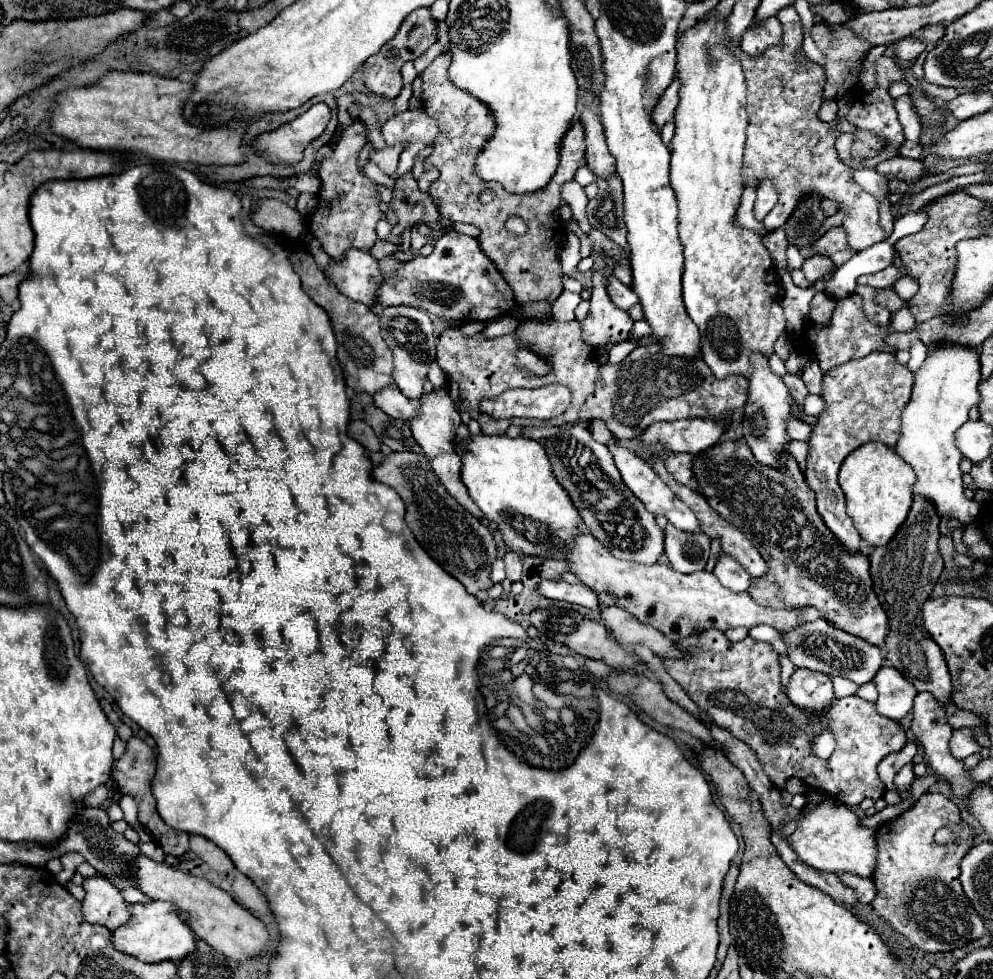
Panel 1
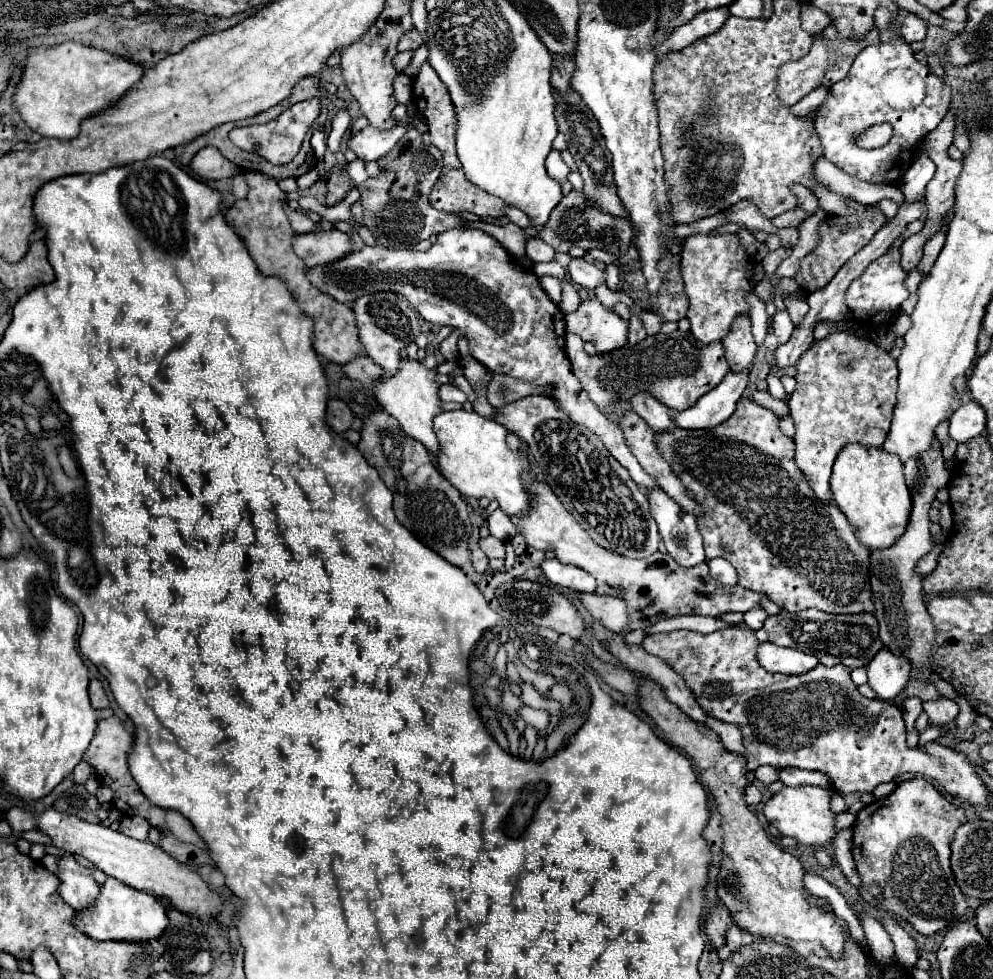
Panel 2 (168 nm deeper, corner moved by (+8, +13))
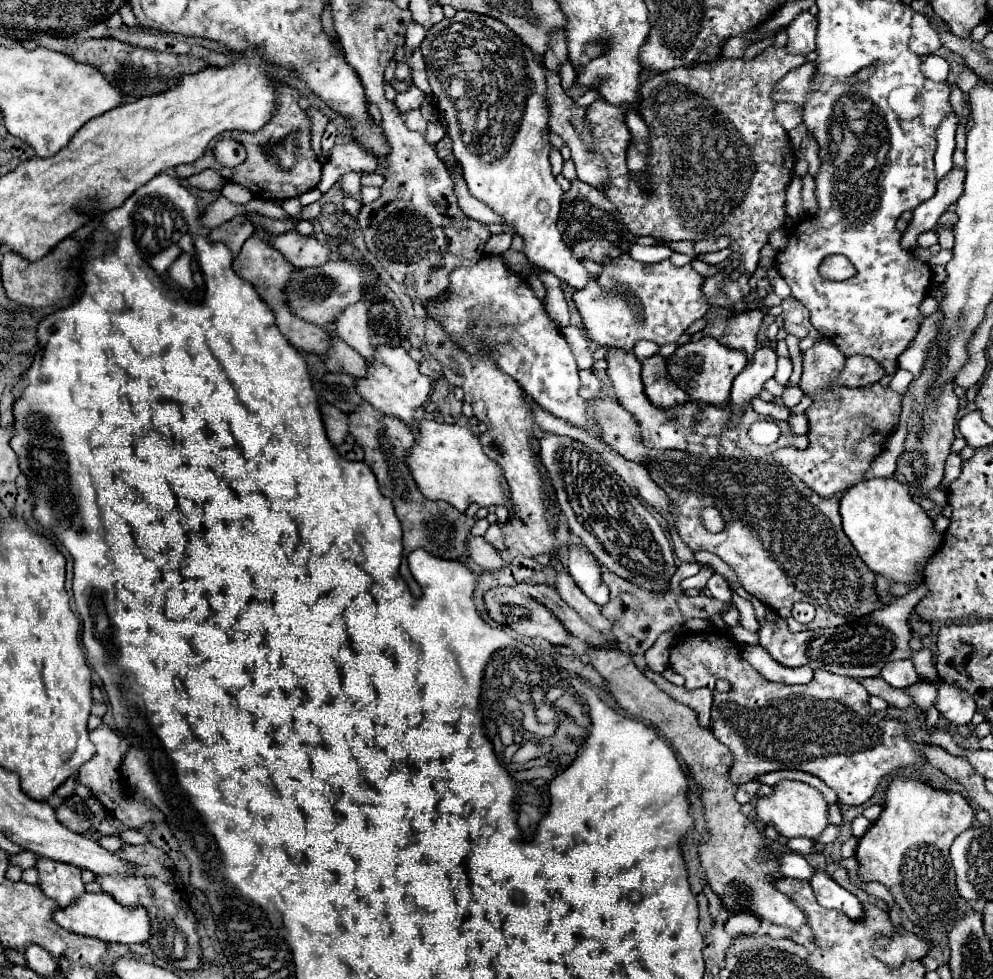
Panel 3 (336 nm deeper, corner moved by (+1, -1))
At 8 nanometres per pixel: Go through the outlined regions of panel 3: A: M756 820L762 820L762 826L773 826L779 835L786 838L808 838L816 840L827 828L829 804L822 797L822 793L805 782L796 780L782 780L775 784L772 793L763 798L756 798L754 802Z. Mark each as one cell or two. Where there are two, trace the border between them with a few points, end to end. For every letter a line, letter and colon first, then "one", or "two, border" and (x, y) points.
A: one

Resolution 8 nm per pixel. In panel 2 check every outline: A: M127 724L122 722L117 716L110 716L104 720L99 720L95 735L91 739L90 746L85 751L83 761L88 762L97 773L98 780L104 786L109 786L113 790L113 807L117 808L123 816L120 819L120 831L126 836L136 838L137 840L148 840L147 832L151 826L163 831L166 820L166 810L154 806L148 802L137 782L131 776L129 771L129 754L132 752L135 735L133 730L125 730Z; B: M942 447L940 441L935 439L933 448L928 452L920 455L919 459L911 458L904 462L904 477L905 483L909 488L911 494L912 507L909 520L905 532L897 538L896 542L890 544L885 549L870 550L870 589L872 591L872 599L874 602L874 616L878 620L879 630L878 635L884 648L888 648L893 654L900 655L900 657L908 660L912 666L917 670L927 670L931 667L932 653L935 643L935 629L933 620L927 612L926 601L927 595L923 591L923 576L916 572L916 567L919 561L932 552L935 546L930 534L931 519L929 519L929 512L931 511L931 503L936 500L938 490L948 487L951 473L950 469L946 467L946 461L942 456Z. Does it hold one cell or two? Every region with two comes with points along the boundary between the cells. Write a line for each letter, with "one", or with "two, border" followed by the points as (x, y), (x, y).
A: two, border (124, 816), (140, 815), (150, 826)
B: one

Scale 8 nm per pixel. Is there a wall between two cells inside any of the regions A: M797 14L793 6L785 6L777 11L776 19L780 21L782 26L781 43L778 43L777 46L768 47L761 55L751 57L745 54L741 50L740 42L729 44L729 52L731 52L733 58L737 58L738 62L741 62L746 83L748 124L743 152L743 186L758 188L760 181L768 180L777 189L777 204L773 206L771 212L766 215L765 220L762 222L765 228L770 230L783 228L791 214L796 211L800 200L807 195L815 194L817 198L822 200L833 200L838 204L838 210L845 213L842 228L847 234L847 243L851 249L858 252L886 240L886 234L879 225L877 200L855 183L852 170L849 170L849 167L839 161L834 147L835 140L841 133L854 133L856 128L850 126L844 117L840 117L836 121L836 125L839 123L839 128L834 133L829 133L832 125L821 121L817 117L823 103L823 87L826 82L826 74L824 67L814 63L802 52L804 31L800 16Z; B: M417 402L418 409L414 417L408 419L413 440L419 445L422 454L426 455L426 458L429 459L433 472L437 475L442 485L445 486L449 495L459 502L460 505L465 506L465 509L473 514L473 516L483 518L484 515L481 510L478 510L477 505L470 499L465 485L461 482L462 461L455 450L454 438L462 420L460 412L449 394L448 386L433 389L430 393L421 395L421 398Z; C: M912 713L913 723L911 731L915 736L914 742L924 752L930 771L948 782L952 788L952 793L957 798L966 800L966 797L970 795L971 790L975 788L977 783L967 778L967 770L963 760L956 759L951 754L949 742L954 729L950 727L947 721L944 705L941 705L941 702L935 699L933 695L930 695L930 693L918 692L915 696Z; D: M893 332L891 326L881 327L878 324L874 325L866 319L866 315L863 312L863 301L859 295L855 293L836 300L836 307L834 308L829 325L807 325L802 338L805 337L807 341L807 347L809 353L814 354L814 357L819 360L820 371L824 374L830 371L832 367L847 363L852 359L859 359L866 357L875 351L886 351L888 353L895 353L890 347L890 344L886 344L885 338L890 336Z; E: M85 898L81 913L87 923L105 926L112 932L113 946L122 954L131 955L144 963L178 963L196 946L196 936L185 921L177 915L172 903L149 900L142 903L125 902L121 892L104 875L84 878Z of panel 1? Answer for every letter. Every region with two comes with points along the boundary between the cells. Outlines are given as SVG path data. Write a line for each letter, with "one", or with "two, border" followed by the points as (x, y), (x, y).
A: one
B: one
C: one
D: one
E: two, border (128, 904), (128, 918), (112, 932)

